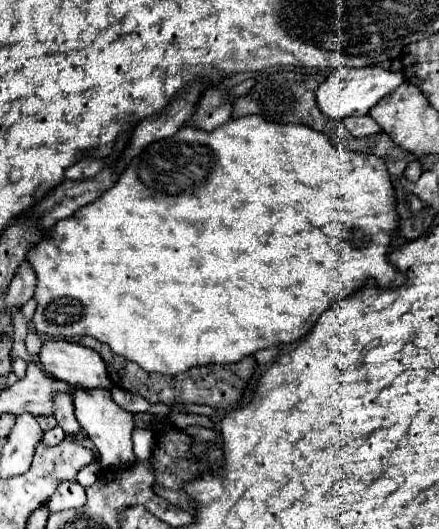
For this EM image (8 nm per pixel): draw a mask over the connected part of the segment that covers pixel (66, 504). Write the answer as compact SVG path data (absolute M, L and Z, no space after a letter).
M64 481L52 493L52 497L46 503L46 507L52 513L56 513L56 511L64 511L64 509L80 509L84 503L86 503L84 487L78 481Z

